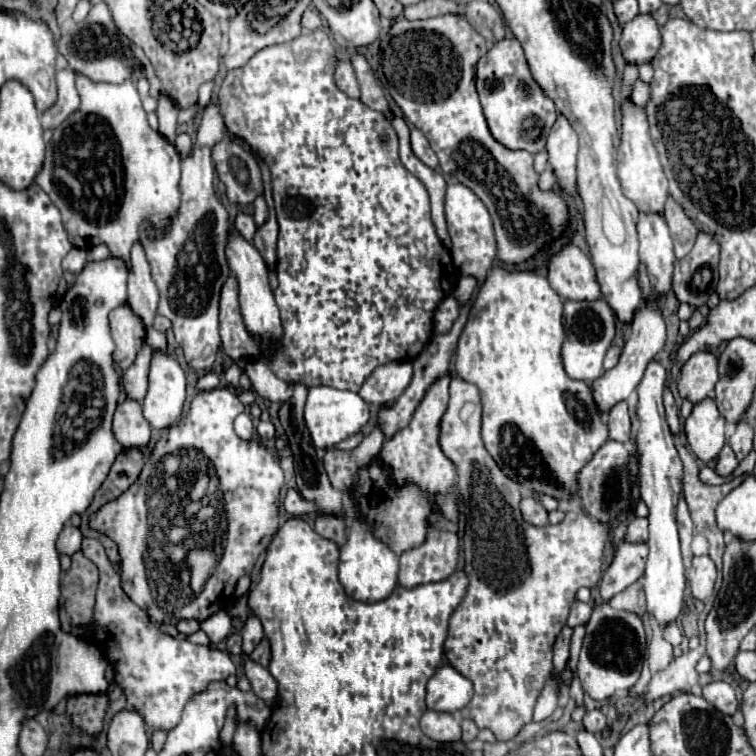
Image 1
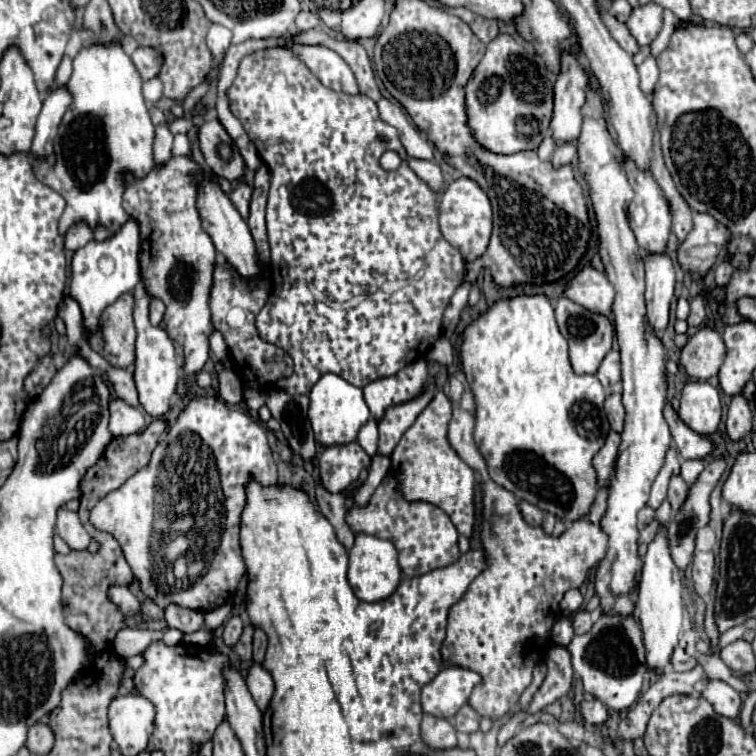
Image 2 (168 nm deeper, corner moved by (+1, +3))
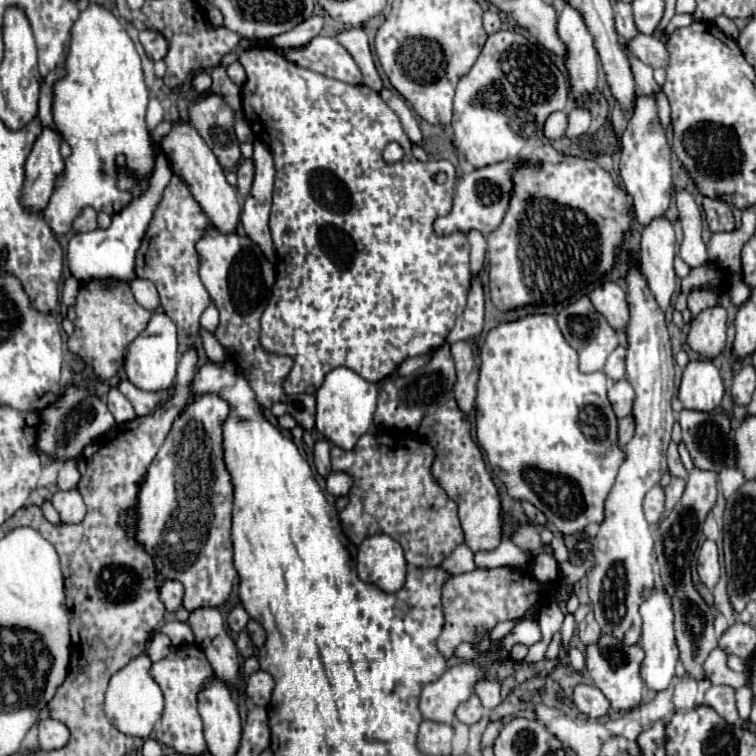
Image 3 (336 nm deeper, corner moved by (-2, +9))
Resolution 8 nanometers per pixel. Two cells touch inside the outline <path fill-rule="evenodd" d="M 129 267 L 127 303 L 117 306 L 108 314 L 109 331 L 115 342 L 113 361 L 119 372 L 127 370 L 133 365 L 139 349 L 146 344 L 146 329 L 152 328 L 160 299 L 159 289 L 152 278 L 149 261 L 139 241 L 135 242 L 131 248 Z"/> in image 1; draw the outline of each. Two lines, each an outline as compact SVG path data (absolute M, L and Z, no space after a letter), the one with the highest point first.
M135 242L130 251L127 282L127 306L141 319L145 328L152 328L160 299L159 289L152 278L144 248Z
M127 303L108 314L109 331L115 342L113 361L119 372L133 365L139 349L146 344L146 328Z

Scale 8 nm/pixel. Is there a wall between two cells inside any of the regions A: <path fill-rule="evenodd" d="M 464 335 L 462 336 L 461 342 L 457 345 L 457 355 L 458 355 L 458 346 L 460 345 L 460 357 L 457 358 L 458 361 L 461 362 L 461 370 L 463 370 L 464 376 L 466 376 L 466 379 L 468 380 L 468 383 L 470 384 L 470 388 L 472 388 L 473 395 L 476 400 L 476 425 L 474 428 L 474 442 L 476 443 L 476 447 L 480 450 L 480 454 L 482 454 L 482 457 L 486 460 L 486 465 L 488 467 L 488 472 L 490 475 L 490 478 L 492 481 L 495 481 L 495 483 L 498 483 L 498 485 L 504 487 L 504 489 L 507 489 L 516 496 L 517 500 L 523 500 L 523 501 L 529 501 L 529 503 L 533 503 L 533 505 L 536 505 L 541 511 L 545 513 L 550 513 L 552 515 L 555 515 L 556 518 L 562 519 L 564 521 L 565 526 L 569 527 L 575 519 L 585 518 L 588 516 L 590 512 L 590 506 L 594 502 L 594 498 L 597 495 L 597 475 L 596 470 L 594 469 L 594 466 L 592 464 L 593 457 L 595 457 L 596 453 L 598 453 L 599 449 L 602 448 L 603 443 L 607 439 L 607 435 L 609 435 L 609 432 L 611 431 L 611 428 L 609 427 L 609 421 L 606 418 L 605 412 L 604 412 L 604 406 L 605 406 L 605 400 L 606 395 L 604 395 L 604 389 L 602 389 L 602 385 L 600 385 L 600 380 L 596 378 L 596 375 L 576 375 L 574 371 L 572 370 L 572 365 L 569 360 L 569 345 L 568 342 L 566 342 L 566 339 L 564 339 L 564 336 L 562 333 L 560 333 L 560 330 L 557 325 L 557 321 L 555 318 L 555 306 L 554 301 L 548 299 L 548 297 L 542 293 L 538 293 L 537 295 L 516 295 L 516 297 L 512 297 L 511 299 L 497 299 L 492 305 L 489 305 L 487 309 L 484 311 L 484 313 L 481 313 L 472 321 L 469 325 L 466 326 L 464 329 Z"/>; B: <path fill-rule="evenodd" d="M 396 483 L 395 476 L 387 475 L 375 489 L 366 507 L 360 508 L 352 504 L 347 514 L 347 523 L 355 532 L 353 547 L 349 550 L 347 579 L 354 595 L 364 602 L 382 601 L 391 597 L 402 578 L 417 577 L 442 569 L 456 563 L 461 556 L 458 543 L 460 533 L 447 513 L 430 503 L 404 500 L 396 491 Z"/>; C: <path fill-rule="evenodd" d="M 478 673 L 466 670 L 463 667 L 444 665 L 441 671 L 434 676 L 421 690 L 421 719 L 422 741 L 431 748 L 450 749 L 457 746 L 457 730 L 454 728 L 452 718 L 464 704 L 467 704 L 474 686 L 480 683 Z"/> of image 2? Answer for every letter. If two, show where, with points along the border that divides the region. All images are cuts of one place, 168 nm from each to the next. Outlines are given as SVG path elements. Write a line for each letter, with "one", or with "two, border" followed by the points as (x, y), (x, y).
A: one
B: two, border (355, 532), (360, 531), (386, 538), (396, 549), (397, 562), (403, 577)
C: two, border (423, 714), (428, 712), (451, 719)

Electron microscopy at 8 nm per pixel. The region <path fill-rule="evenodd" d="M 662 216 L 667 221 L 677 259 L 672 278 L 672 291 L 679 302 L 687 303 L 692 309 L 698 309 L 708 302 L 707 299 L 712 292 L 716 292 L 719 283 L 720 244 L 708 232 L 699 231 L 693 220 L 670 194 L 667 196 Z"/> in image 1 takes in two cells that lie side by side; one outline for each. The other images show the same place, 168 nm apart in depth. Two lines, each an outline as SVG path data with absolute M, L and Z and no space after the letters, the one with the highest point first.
M670 194L667 196L662 216L667 221L673 239L676 259L685 258L694 246L700 232L699 229Z
M700 231L691 252L675 263L672 291L679 302L687 303L692 309L698 309L708 302L709 295L716 292L719 283L718 263L720 252L720 244L716 242L715 237L712 237L708 232Z

